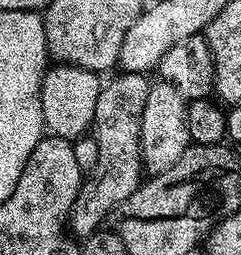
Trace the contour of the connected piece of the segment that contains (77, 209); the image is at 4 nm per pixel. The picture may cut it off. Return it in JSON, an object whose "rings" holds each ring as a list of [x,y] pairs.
{"rings":[[[117,72],[101,84],[98,107],[94,107],[91,136],[98,143],[98,163],[94,170],[96,182],[85,180],[68,213],[67,228],[71,236],[83,239],[105,224],[108,216],[119,210],[120,204],[142,183],[142,158],[140,155],[140,120],[146,103],[149,78],[143,73]]]}

